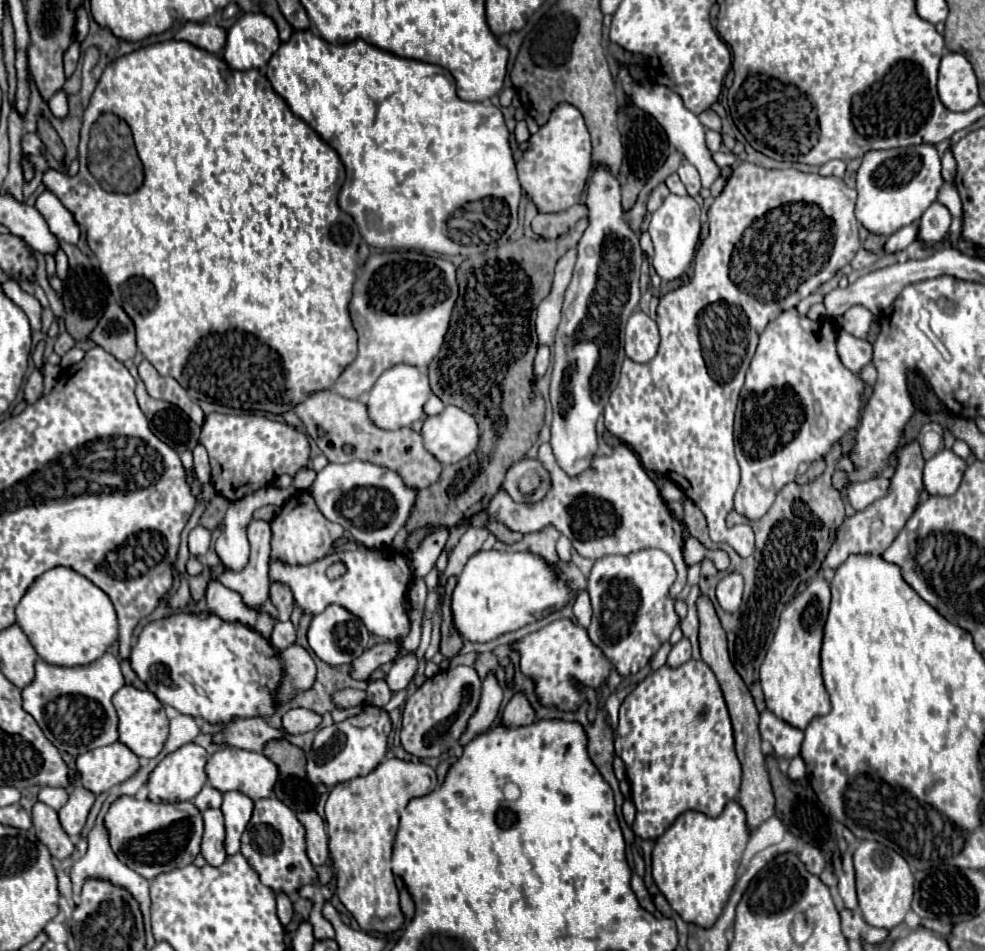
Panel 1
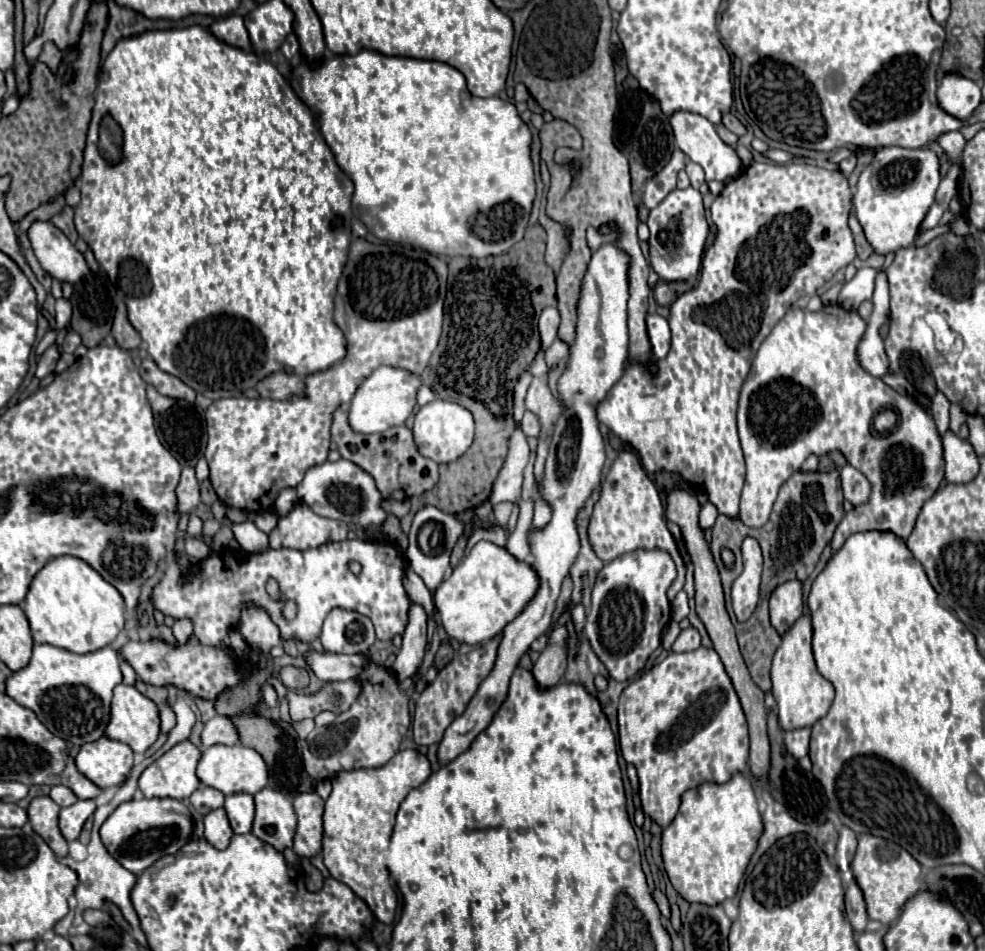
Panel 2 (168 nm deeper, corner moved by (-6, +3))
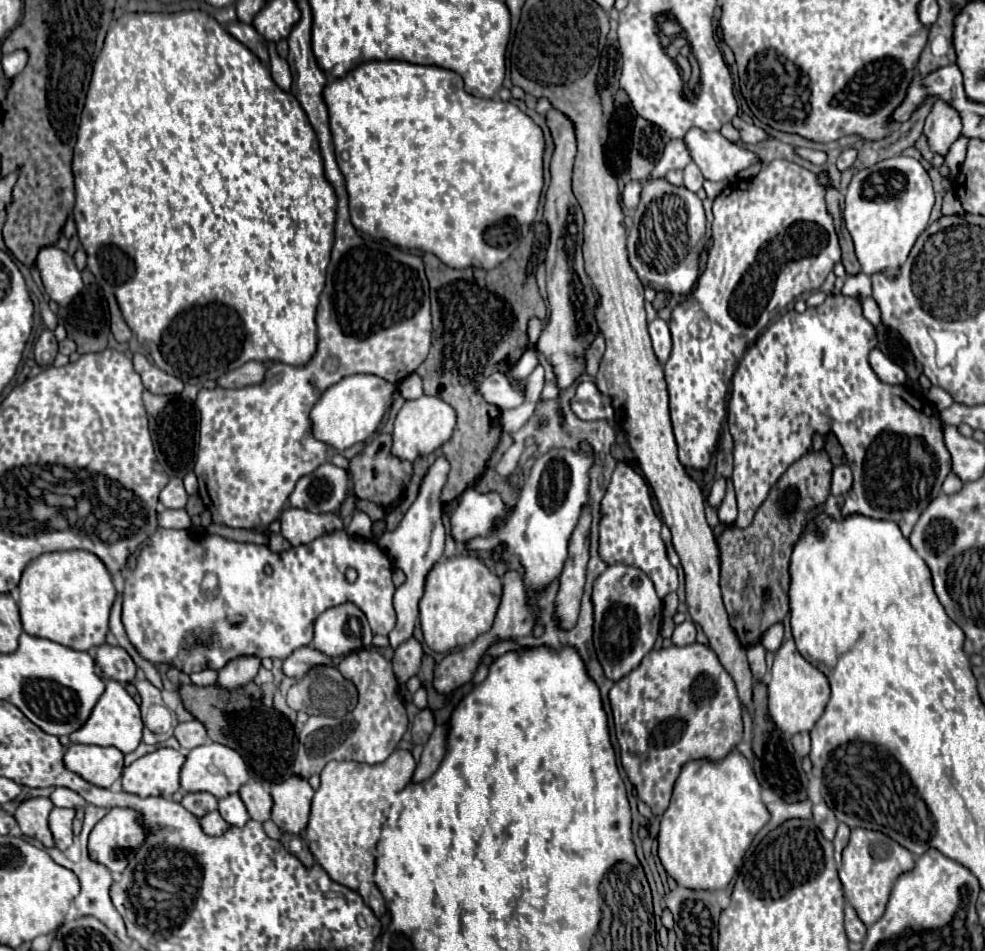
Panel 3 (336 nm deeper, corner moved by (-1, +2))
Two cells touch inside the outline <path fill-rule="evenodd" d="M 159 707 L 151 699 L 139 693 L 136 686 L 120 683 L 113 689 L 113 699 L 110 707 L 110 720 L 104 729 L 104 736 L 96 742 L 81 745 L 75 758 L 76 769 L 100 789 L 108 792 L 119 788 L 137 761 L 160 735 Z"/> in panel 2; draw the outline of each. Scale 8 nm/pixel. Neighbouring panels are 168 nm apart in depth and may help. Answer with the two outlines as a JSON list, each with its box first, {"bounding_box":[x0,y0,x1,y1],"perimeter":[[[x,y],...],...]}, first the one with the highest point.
[{"bounding_box":[104,683,160,756],"perimeter":[[[120,683],[113,689],[113,699],[110,707],[110,720],[104,729],[104,736],[114,741],[126,743],[132,752],[142,756],[160,735],[159,707],[151,699],[139,693],[136,686]]]},{"bounding_box":[75,736,137,792],"perimeter":[[[106,736],[81,745],[75,758],[76,769],[100,789],[108,792],[119,788],[137,761],[137,755],[121,741]]]}]

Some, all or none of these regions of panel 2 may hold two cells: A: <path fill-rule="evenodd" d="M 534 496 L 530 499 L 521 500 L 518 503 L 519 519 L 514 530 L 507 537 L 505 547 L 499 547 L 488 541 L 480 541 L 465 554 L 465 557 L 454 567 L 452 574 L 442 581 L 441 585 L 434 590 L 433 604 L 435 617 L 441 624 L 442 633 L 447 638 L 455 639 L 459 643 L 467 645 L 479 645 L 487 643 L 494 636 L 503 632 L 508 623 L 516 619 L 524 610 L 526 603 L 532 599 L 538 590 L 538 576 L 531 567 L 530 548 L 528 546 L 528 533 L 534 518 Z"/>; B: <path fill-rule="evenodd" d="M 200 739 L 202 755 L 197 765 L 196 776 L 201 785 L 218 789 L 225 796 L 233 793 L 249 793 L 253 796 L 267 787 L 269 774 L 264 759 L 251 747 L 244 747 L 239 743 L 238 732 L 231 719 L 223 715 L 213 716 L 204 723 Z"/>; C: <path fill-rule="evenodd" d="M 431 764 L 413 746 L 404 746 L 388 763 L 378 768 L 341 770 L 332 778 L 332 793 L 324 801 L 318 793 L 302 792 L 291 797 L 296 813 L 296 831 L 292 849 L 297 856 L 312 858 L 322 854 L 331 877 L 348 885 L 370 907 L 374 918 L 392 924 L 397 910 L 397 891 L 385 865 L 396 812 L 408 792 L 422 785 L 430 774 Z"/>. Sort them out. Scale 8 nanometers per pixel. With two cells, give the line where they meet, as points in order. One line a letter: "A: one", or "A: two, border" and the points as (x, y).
A: two, border (505, 547), (513, 556), (529, 563)
B: two, border (238, 742), (235, 744), (217, 743), (202, 749)
C: two, border (325, 801), (321, 815), (321, 852)

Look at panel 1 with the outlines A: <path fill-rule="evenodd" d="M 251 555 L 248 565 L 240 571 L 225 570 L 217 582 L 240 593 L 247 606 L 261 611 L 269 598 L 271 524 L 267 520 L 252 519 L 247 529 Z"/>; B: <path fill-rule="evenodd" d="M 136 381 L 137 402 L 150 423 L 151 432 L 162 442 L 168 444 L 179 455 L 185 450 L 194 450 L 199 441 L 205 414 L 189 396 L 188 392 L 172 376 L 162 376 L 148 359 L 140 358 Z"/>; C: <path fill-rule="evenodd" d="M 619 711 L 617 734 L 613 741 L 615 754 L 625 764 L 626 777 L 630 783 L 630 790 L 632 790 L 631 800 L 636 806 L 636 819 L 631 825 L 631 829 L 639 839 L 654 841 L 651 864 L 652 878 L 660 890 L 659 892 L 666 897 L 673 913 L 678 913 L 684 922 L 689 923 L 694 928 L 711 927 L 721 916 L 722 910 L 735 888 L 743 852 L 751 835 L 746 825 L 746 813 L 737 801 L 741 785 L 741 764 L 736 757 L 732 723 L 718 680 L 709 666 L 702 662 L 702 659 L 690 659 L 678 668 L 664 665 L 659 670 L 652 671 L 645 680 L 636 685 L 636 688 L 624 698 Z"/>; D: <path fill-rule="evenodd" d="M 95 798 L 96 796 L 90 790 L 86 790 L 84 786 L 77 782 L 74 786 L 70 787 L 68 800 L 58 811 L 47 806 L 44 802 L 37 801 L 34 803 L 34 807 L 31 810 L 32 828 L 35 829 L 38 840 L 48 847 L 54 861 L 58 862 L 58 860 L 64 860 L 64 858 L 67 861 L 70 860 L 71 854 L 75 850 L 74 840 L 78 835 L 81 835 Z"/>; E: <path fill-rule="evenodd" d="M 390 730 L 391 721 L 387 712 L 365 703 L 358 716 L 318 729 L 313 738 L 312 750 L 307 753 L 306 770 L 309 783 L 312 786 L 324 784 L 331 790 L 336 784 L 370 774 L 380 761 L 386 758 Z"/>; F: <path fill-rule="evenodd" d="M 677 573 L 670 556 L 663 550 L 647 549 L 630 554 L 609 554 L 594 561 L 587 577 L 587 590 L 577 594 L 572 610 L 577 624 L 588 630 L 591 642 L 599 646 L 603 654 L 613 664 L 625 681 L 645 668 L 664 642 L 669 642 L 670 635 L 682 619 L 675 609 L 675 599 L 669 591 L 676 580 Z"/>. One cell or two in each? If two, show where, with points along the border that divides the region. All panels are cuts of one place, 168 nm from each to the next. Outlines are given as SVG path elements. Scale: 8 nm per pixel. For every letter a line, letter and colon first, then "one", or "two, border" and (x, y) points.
A: one
B: two, border (137, 378), (141, 380), (150, 396), (176, 405), (200, 426)
C: two, border (736, 799), (732, 799), (715, 817), (693, 809), (684, 811), (655, 841)
D: two, border (57, 811), (61, 827), (73, 840)
E: one
F: two, border (587, 590), (592, 610), (591, 622), (587, 628)

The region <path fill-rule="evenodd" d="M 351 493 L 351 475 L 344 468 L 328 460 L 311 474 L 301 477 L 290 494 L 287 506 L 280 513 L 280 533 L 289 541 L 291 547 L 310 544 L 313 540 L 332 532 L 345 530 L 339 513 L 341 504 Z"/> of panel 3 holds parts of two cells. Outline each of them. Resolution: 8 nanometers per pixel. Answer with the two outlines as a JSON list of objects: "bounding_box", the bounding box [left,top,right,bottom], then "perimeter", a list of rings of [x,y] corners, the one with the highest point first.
[{"bounding_box":[287,460,351,514],"perimeter":[[[328,460],[311,474],[301,477],[290,494],[287,506],[315,514],[339,513],[351,493],[351,475]]]},{"bounding_box":[279,506,345,547],"perimeter":[[[285,506],[279,518],[280,533],[289,541],[291,547],[310,544],[323,535],[345,530],[338,513],[315,514],[308,510]]]}]

